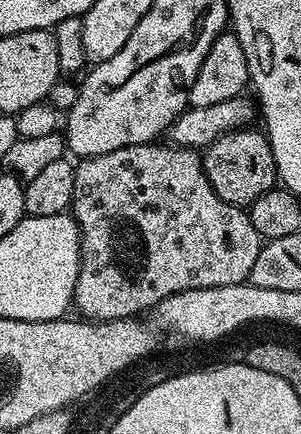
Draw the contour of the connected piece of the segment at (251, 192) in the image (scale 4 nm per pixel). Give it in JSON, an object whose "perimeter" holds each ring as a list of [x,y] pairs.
{"perimeter":[[[253,129],[232,130],[219,136],[219,140],[205,147],[201,160],[207,180],[215,188],[215,196],[242,208],[259,200],[263,192],[274,189],[279,182],[268,137],[260,129]]]}

